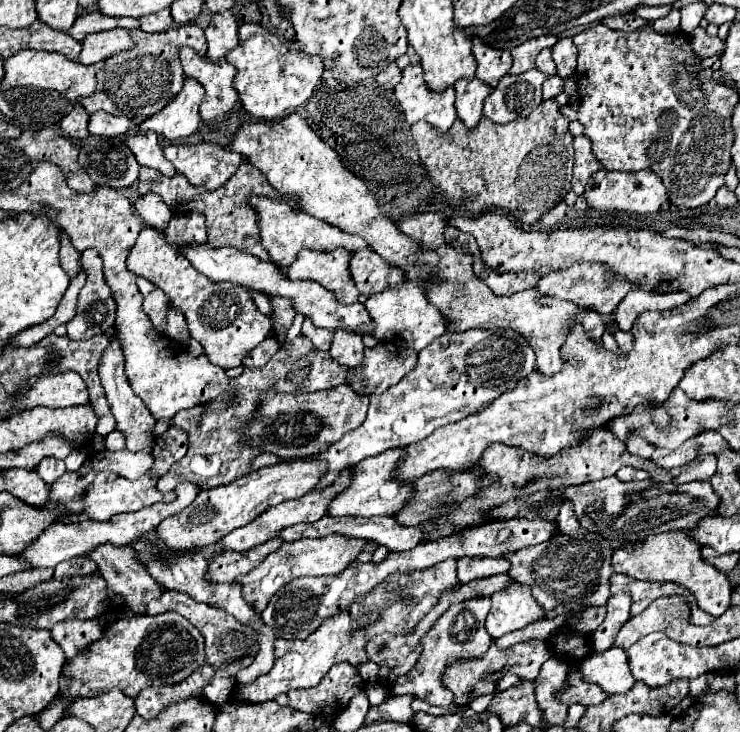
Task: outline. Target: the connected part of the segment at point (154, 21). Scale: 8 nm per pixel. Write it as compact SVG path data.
M163 9L159 13L151 13L151 15L143 15L139 21L141 21L141 31L147 31L147 33L167 31L175 23L171 19L171 11L169 9Z

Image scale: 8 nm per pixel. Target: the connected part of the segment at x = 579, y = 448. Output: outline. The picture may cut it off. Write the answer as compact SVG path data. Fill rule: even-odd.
M599 427L599 431L591 431L589 435L579 439L579 443L575 447L567 447L567 449L559 451L553 457L537 457L537 455L531 455L529 451L523 451L521 447L507 447L505 443L491 443L487 447L487 451L483 453L483 457L479 459L479 463L481 463L483 471L489 475L489 479L485 479L485 489L479 495L469 497L467 501L463 501L459 505L459 509L451 511L447 517L435 517L435 519L425 521L423 527L433 533L433 539L439 537L439 535L451 535L451 533L459 531L459 527L463 529L463 527L483 523L483 513L487 513L487 517L489 517L487 521L511 519L511 517L529 517L529 519L543 517L543 519L555 521L557 519L555 511L559 509L557 505L551 511L543 511L539 515L529 511L529 505L537 503L537 501L543 501L547 497L555 499L561 493L559 489L565 489L569 485L581 485L581 483L587 483L587 481L597 481L597 479L603 479L603 477L611 477L623 465L645 469L645 471L649 471L651 479L659 479L661 483L679 485L679 483L687 483L687 481L707 481L707 479L711 479L711 475L715 473L717 459L715 459L715 455L703 455L703 457L697 457L697 459L693 459L691 463L687 463L683 467L663 469L663 467L653 465L651 459L633 457L625 449L625 445L619 439L615 439L615 435L611 435L607 429Z

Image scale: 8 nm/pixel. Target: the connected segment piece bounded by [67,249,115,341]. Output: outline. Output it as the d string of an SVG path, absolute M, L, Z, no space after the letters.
M87 249L81 253L81 267L87 273L87 283L79 293L79 303L77 303L77 315L67 323L67 335L73 341L81 341L81 339L89 339L93 335L101 335L107 333L113 323L115 323L115 301L111 299L111 289L107 287L105 279L103 279L103 261L99 257L99 253L95 249Z

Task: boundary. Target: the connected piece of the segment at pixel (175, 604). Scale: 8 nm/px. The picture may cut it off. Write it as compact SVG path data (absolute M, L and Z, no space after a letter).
M165 591L159 599L155 599L147 605L145 613L157 615L157 613L165 613L165 611L177 611L179 615L189 619L191 625L195 625L199 629L199 633L205 639L207 661L215 667L215 677L205 687L203 695L215 705L227 703L229 697L231 697L233 685L235 685L237 671L251 665L257 651L259 651L259 633L253 627L247 627L247 625L235 621L233 615L227 615L227 611L223 611L219 607L211 607L207 603L197 603L189 595L183 595L183 593L177 593L177 591Z

